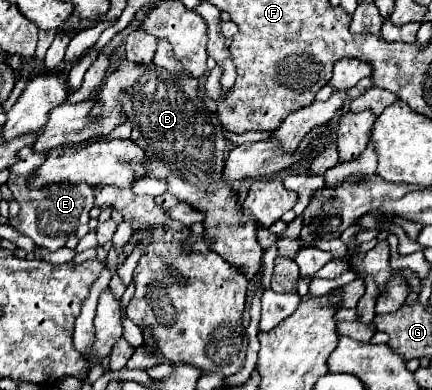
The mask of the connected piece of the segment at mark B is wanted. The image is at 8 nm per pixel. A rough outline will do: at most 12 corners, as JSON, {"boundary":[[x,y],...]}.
{"boundary":[[123,60],[117,102],[149,176],[223,224],[215,252],[253,280],[263,248],[223,182],[227,140],[195,78]]}

